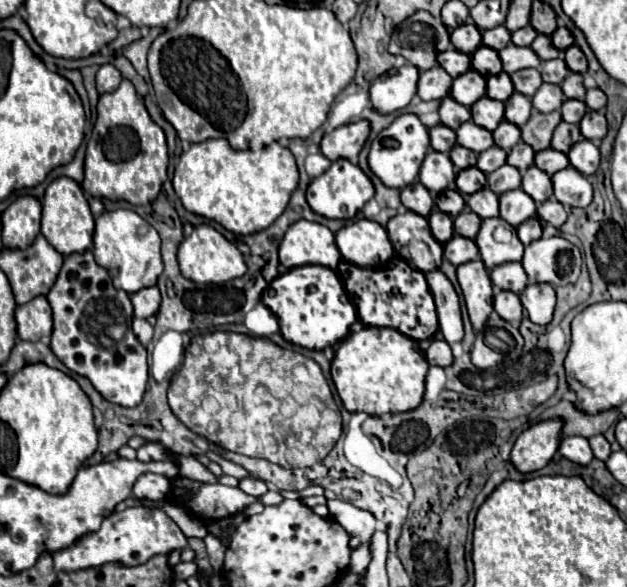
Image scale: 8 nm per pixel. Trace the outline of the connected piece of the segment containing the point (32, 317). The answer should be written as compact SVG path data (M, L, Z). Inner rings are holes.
M37 296L27 304L17 306L17 334L21 340L37 342L53 332L53 314L45 296Z

